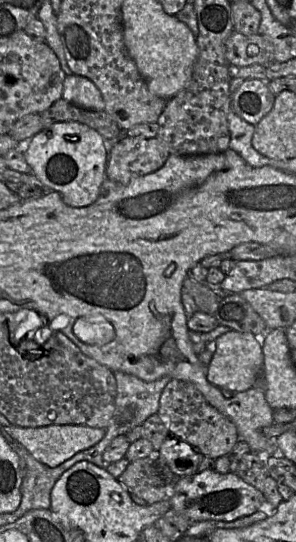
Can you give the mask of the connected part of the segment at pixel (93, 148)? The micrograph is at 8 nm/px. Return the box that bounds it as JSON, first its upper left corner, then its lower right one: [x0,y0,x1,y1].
[22,122,108,207]

